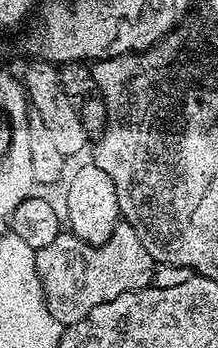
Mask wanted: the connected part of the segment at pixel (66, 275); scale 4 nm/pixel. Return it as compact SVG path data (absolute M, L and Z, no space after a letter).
M125 222L116 225L114 233L103 245L89 245L88 242L81 241L69 230L59 231L48 246L37 249L34 253L36 258L36 270L40 274L40 286L44 290L44 302L48 310L52 310L52 318L62 325L75 324L88 314L88 310L96 310L96 306L104 306L104 302L112 302L112 298L120 298L120 294L135 292L141 288L151 287L156 269L156 261L148 250L144 250L144 242L132 230L132 226Z

